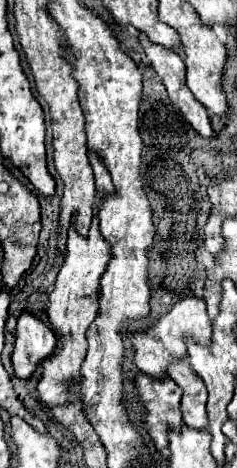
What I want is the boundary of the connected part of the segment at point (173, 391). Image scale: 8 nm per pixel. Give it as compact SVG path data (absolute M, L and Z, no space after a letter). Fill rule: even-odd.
M140 372L136 376L136 392L146 408L146 430L156 442L156 448L164 452L170 444L168 434L182 430L182 390L170 378L156 382Z

